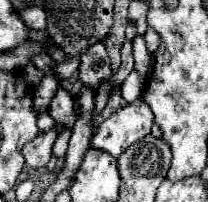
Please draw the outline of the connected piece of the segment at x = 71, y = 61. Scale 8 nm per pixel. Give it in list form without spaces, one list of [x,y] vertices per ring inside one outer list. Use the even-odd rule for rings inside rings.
[[[68,57],[68,59],[66,59],[66,61],[62,61],[62,63],[54,63],[54,71],[56,71],[58,79],[60,79],[60,81],[64,81],[64,79],[70,79],[70,77],[74,75],[74,71],[78,69],[78,65],[80,65],[80,61],[78,61],[78,59]]]

